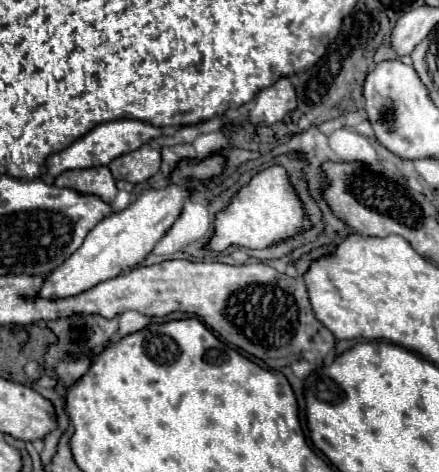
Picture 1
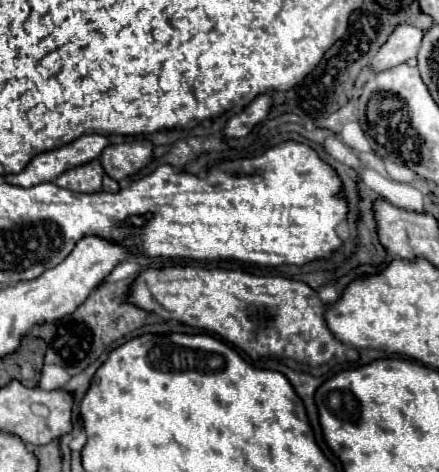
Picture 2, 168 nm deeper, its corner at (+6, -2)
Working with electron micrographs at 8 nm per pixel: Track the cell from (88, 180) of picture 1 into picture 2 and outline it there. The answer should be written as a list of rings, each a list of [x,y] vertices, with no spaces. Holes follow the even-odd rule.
[[[96,159],[62,173],[56,179],[56,185],[70,191],[78,191],[78,193],[98,193],[102,191],[102,175],[104,175],[102,165]]]

